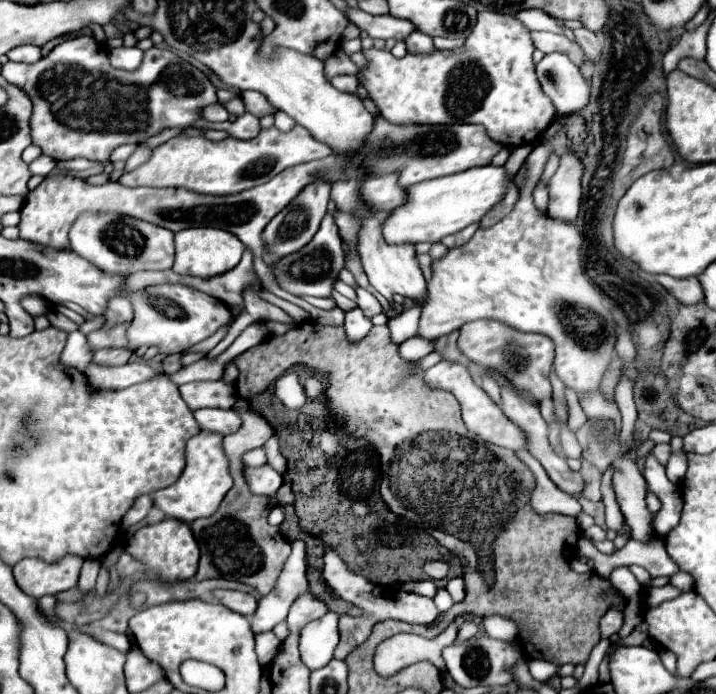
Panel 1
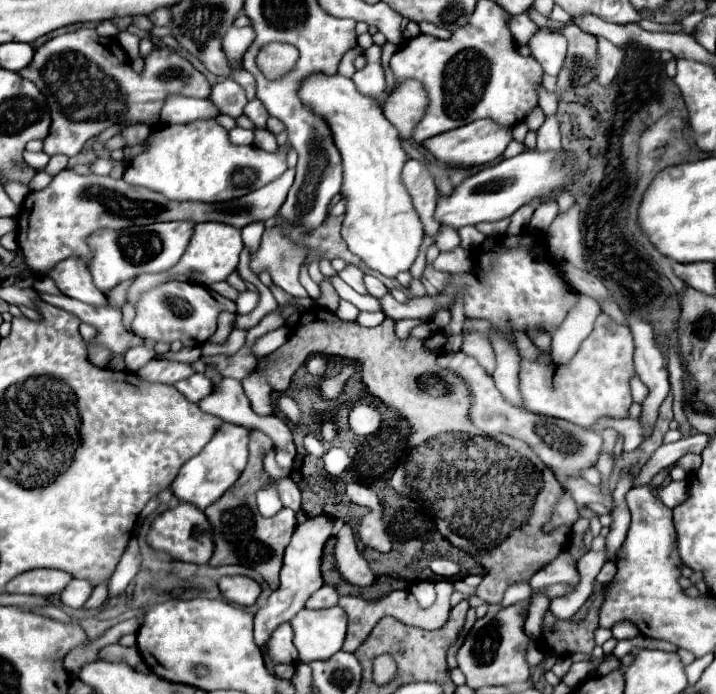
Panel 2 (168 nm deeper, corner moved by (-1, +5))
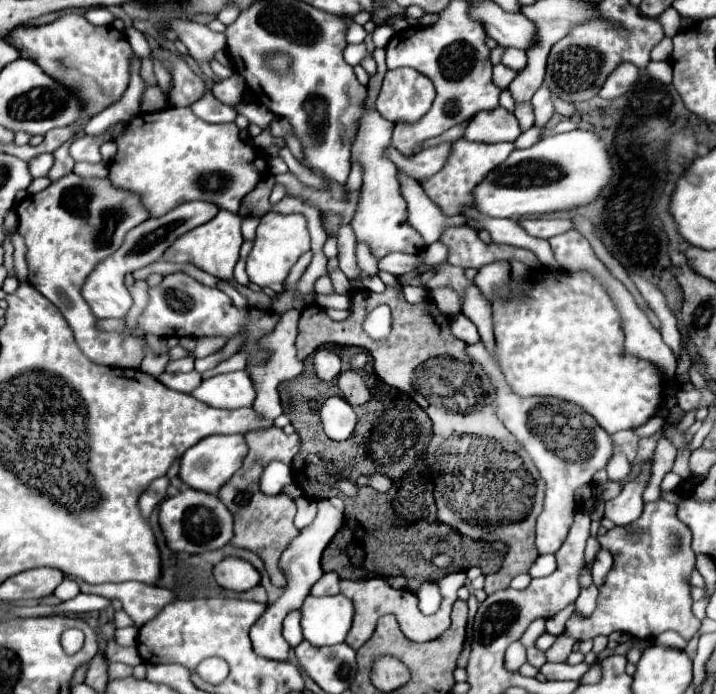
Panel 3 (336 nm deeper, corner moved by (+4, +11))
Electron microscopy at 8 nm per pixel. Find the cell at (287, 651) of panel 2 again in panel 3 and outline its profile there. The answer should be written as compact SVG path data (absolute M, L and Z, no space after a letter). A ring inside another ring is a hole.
M291 610L291 612L285 616L285 622L283 622L283 636L285 636L285 640L289 642L291 648L295 648L295 646L303 640L299 620L301 620L301 612L299 612L299 610Z

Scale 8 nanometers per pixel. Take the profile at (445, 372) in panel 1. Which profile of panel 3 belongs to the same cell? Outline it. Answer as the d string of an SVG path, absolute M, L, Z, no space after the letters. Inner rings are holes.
M483 342L467 346L467 354L483 366L491 384L497 388L497 416L505 428L513 434L519 444L533 458L541 478L545 480L545 510L537 520L537 550L539 554L553 554L563 546L567 532L573 524L575 508L575 490L593 480L597 470L603 470L613 456L613 442L609 434L597 426L597 420L583 412L577 404L567 404L567 400L555 400L545 396L521 398L511 392L511 386L505 382L505 376L497 360L485 350Z

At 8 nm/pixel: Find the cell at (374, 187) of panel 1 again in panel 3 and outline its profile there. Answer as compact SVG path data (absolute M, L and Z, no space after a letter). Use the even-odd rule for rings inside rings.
M443 142L443 144L437 144L433 148L419 152L413 158L405 158L403 154L395 152L395 148L393 148L393 150L389 150L389 160L395 162L395 166L401 168L411 178L423 180L423 178L439 172L443 168L443 164L447 162L449 154L451 154L451 142Z

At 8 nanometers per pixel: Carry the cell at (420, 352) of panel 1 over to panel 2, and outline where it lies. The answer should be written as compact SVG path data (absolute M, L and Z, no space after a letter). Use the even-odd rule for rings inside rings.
M436 332L434 336L430 336L428 340L424 340L424 348L432 350L432 352L442 352L446 344L446 334L444 332Z

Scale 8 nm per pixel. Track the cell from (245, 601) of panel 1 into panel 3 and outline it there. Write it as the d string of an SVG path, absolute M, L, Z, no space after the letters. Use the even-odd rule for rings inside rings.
M237 556L223 558L213 568L213 576L219 586L233 590L233 592L245 592L259 584L259 572L255 570L255 566Z

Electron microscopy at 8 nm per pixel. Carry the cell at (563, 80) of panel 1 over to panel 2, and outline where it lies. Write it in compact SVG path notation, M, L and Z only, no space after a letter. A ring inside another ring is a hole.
M540 28L532 38L530 38L530 50L532 56L540 62L542 70L550 76L558 76L560 70L564 68L564 58L566 58L566 38L558 34L554 28L546 30Z

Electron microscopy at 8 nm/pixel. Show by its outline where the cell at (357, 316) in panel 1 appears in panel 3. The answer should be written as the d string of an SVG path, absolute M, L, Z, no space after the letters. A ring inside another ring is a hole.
M331 294L331 296L317 296L317 304L321 308L337 308L337 310L349 310L351 300L349 296L339 296L339 294Z

